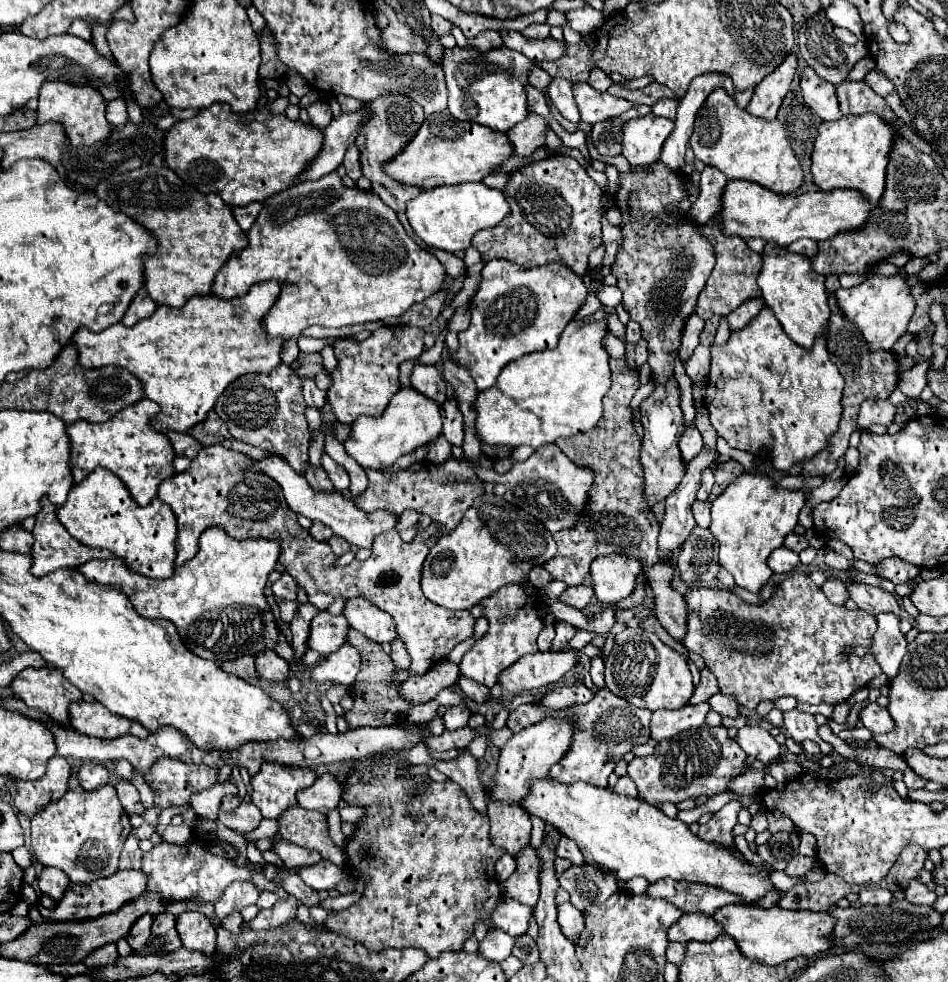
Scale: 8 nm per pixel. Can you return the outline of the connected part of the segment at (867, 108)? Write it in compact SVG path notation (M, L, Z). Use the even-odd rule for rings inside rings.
M844 80L842 84L836 86L836 96L838 102L842 104L842 114L864 114L864 112L876 112L882 116L886 122L894 126L894 112L886 106L882 96L878 96L866 82L850 82Z

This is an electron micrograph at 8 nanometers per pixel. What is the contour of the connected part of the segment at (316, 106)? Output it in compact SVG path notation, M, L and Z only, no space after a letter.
M320 100L320 102L314 102L308 106L308 116L310 116L310 122L318 128L326 128L326 124L330 124L332 120L332 112L330 112L330 106L328 102Z

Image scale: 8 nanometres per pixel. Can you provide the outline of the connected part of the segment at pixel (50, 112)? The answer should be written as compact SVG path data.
M44 82L38 96L38 124L44 122L62 122L70 144L92 146L98 140L110 136L110 122L106 120L106 102L102 94L92 86L72 86L66 82Z

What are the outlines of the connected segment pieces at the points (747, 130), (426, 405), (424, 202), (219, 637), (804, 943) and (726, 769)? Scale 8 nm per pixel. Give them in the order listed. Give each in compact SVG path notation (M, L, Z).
M714 88L698 110L690 144L698 160L716 166L728 180L750 180L778 194L794 194L804 178L784 126L778 120L762 120L738 108L724 88Z
M412 386L402 388L396 392L394 400L390 400L386 412L380 418L358 416L352 424L352 434L344 442L346 452L364 468L386 470L390 468L400 456L412 452L414 448L434 442L436 436L442 434L442 420L440 420L440 404L414 392Z
M466 182L458 186L442 186L422 192L418 198L408 202L408 222L412 230L432 248L440 248L446 252L466 250L470 246L472 236L482 230L500 224L510 212L506 196L502 190L488 188L482 182Z
M214 526L212 530L204 530L200 536L200 550L198 554L180 564L174 572L174 576L166 580L154 580L146 578L126 566L122 558L110 558L110 560L90 560L82 564L78 570L92 582L112 586L122 590L134 604L136 612L144 618L166 618L176 624L178 634L182 636L184 644L198 654L200 658L206 660L216 660L216 662L226 662L234 660L238 656L256 656L264 650L274 650L278 644L280 630L276 630L276 618L266 602L264 588L268 574L274 570L276 562L280 556L280 544L272 540L234 540L230 538L224 528Z
M732 904L718 908L712 918L722 924L722 932L732 936L740 948L742 954L746 954L750 960L762 962L762 964L782 964L786 960L792 960L796 956L812 958L820 956L828 948L832 948L832 942L826 938L832 934L834 918L826 912L810 912L810 910L784 910L784 908L756 908L756 906L744 906L744 904Z
M702 724L698 728L690 728L686 734L674 736L672 740L658 742L654 754L646 758L634 758L628 764L628 776L636 782L642 800L646 800L648 804L678 804L686 798L698 798L700 794L710 798L714 794L726 792L730 780L744 774L746 768L746 754L728 736L726 728L712 728L708 724Z

